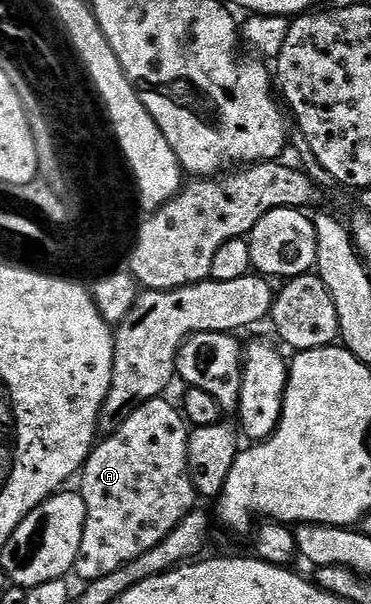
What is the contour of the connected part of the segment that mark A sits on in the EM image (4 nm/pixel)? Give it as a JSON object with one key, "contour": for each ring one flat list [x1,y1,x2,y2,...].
{"contour":[[162,397,139,405,115,433,94,446,79,472,87,517,72,574,85,583,107,577,127,561,135,561,139,553,155,549,194,510,195,492,187,465,191,428,184,414,167,400]]}

